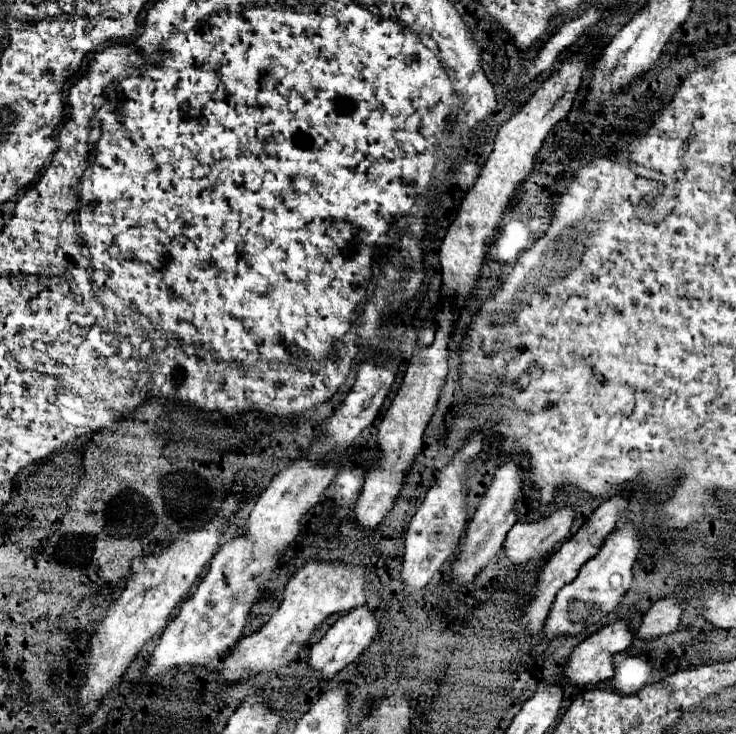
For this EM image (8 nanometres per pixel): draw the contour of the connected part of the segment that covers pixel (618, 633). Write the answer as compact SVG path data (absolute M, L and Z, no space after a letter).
M618 620L618 622L612 622L608 626L604 626L600 632L592 634L590 638L586 638L584 642L580 642L574 652L570 654L562 674L566 676L566 682L570 686L592 686L592 684L598 684L598 682L604 682L604 680L610 680L614 676L614 670L612 670L612 658L614 654L618 652L624 652L628 646L632 644L632 630L628 626L626 620Z

